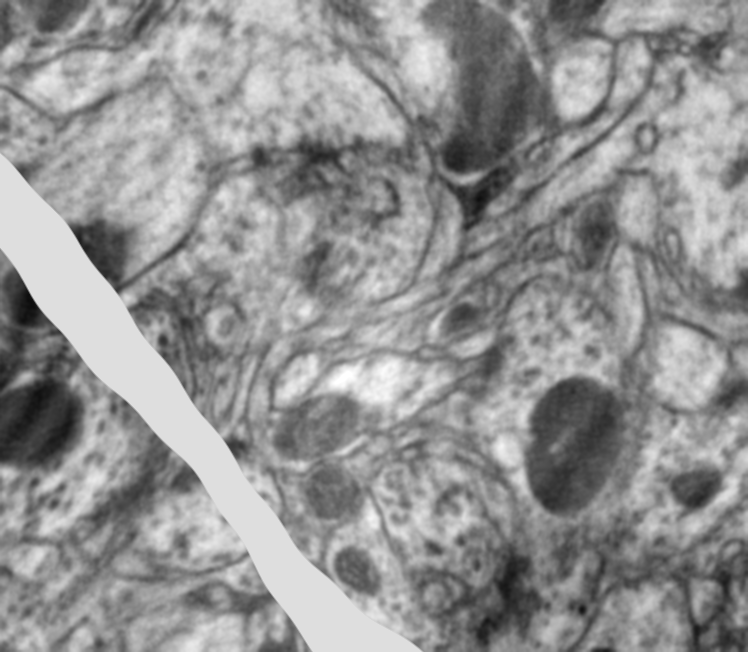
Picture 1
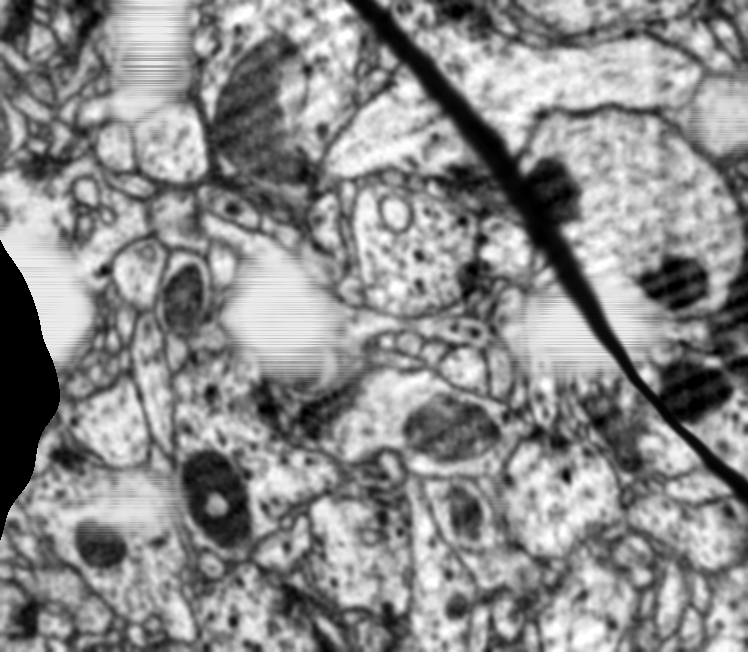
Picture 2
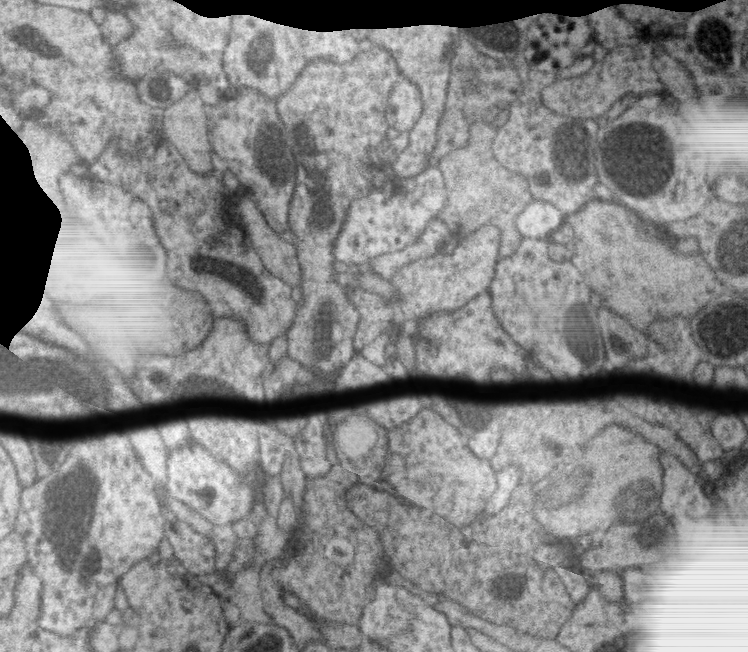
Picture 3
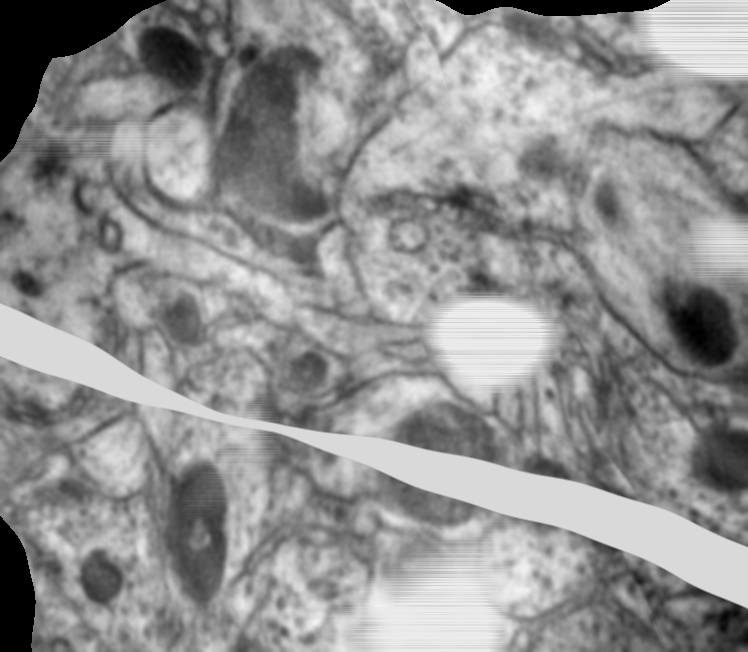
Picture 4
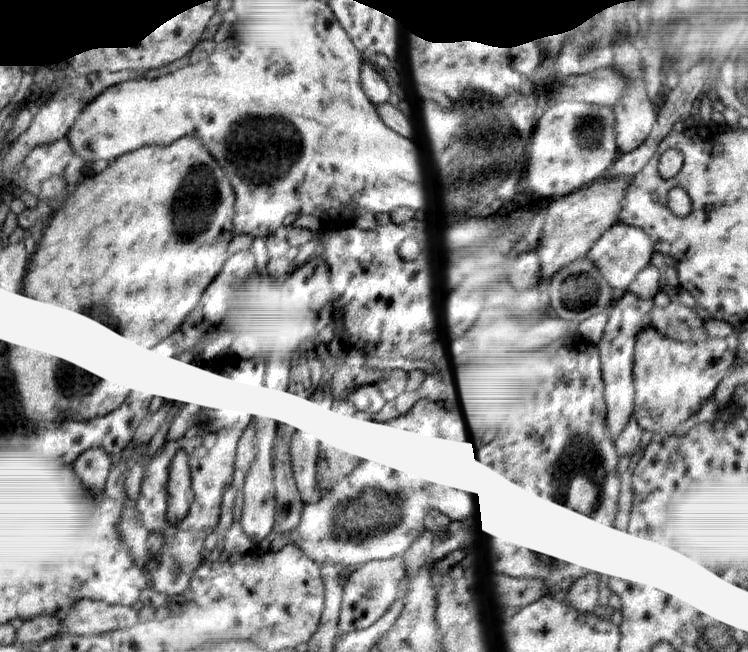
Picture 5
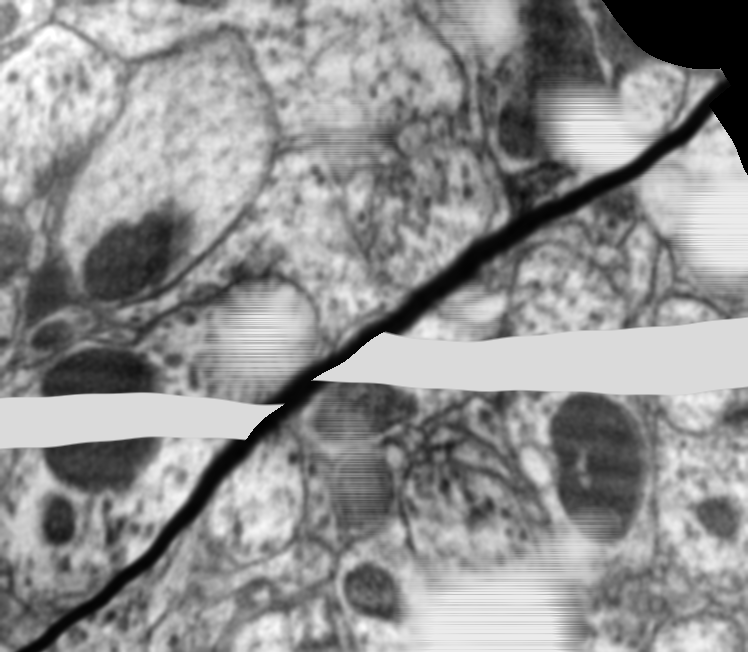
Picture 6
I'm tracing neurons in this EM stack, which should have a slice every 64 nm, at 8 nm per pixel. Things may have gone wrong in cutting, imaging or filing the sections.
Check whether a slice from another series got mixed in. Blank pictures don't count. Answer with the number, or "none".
3

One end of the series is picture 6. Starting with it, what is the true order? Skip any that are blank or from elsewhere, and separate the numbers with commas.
6, 1, 4, 2, 5

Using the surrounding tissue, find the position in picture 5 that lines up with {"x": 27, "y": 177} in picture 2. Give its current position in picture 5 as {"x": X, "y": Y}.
{"x": 732, "y": 136}

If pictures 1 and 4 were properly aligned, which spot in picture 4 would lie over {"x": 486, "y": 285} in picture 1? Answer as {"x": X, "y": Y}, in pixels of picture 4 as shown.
{"x": 286, "y": 339}

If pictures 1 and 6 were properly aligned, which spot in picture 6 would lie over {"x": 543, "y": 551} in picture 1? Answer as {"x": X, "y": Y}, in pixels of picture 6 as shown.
{"x": 587, "y": 579}

